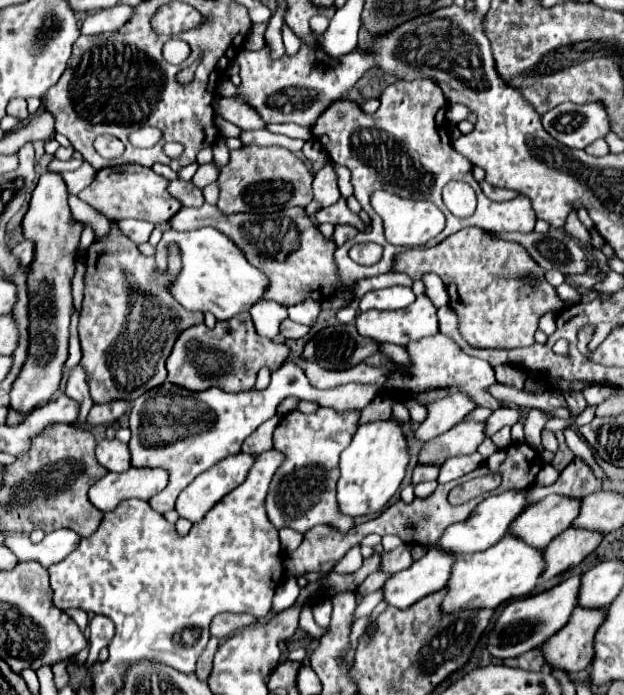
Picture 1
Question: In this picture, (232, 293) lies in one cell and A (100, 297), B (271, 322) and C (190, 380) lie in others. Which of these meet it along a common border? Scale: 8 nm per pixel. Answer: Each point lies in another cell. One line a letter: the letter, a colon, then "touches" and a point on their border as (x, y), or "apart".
A: touches (178, 301)
B: touches (255, 304)
C: touches (233, 316)

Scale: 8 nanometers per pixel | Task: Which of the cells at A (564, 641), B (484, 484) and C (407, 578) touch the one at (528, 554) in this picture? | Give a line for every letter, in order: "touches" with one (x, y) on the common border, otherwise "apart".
A: apart
B: apart
C: touches (451, 571)

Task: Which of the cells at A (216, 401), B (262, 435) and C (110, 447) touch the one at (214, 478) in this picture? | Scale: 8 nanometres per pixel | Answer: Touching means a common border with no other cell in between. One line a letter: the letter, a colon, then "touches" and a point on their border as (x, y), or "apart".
A: touches (202, 473)
B: touches (249, 453)
C: apart

